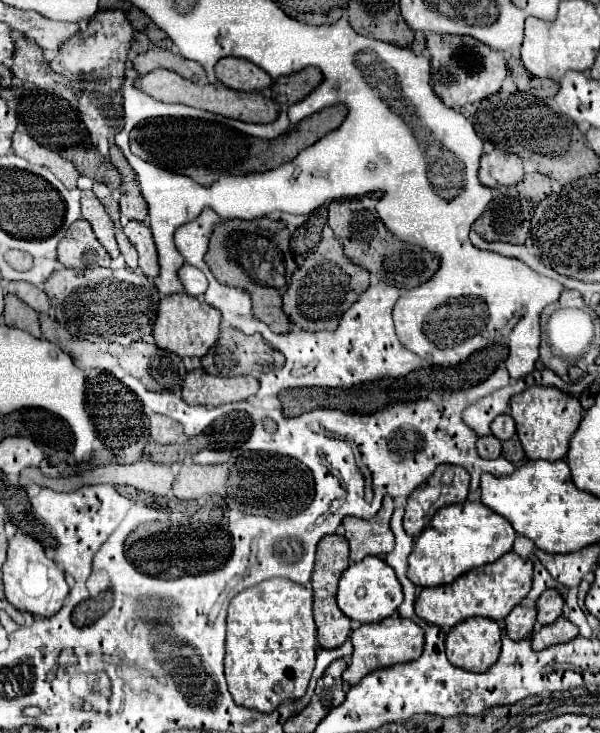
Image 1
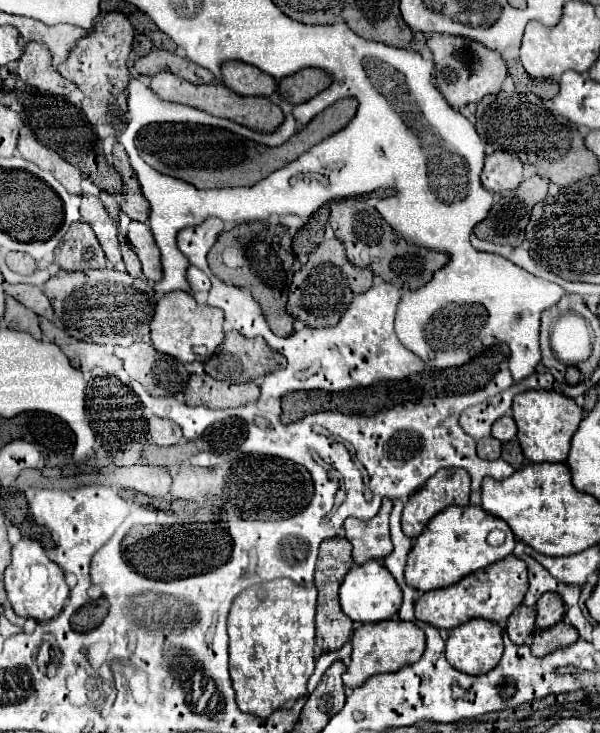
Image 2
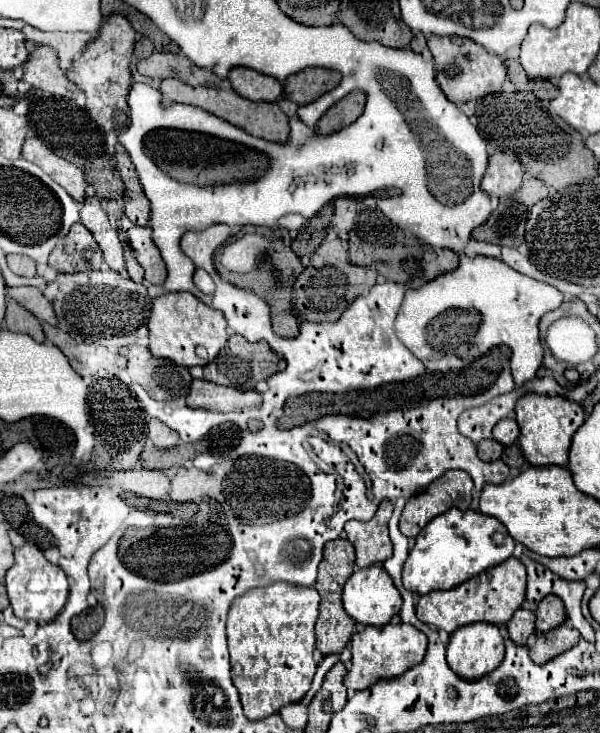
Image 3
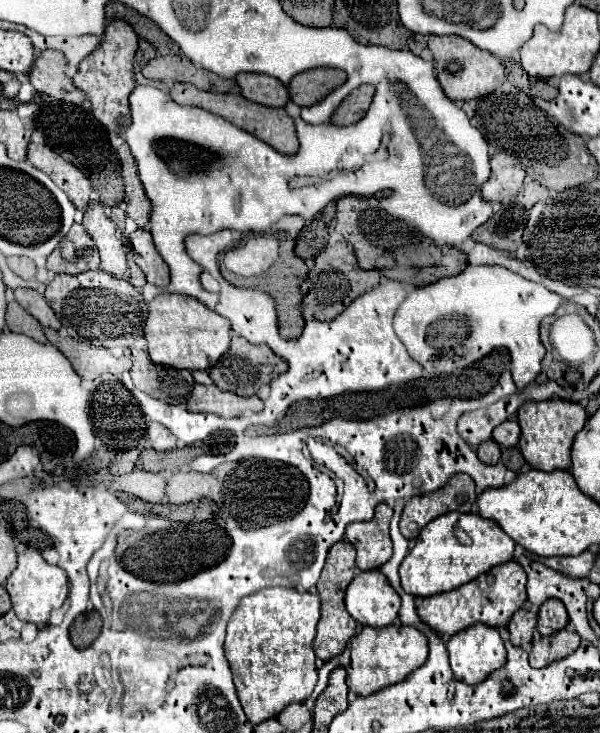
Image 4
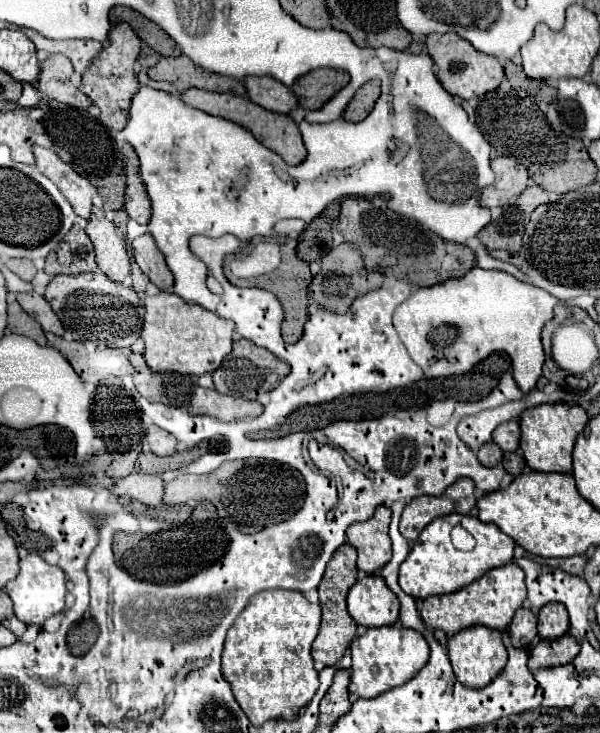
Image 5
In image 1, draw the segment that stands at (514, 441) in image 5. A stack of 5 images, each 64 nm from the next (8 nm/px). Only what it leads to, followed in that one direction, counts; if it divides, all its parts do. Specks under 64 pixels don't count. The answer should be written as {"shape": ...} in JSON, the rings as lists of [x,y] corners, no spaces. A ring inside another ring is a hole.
{"shape":[[[500,414],[494,422],[492,422],[492,434],[498,440],[510,440],[514,436],[516,428],[514,428],[514,420],[508,414]]]}

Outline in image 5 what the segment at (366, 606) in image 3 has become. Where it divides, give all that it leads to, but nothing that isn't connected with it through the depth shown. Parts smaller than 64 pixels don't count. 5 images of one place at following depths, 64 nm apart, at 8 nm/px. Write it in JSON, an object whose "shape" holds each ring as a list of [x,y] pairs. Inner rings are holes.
{"shape":[[[370,574],[350,588],[348,612],[364,628],[392,626],[398,620],[400,600],[380,576]]]}

